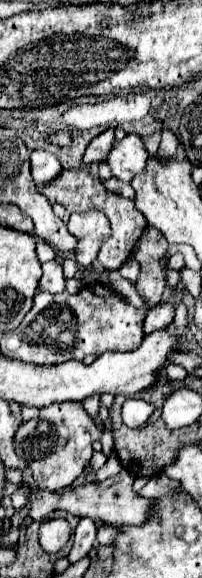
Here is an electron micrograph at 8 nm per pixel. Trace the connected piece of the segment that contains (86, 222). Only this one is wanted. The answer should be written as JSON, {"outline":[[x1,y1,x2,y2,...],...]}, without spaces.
{"outline":[[88,211,88,213,72,213,68,221,68,231,78,239,78,245,74,249,76,263,84,269,96,261,96,255,100,251,100,245,110,235,108,219,100,215,100,211]]}

